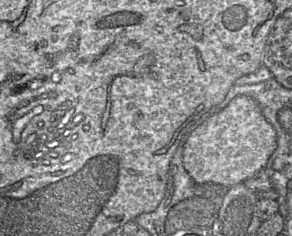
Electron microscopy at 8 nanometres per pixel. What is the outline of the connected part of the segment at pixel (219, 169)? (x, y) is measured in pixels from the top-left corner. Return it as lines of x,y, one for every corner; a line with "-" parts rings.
239,95
219,112
207,111
185,132
180,141
183,167
197,183
230,188
264,169
276,148
276,132
251,97

